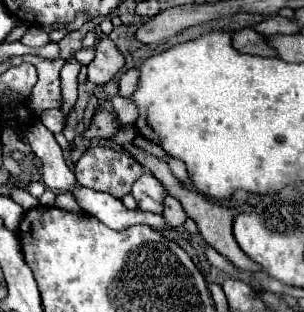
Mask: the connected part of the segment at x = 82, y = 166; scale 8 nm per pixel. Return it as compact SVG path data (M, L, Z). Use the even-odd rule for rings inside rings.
M92 146L76 162L76 180L84 188L108 192L122 198L132 182L142 174L142 166L130 156L110 146Z

